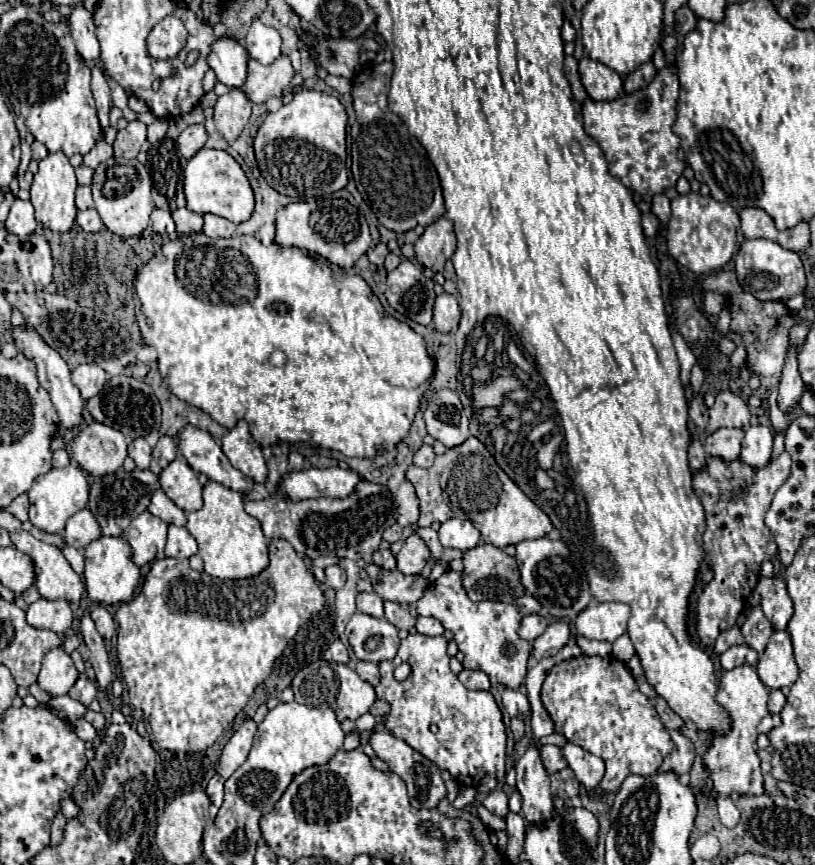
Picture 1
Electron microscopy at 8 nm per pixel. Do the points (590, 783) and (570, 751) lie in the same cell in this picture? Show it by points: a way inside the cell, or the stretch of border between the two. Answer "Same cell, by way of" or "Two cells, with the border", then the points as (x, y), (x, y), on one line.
Same cell, by way of (579, 767)

